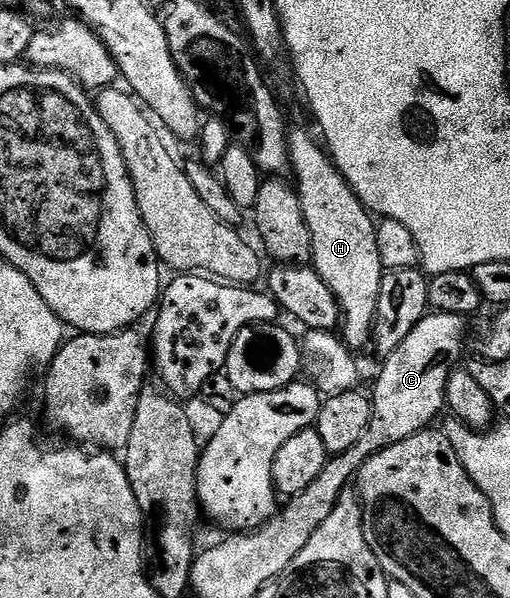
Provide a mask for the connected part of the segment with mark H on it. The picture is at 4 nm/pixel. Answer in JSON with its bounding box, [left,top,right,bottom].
[289,129,384,352]

